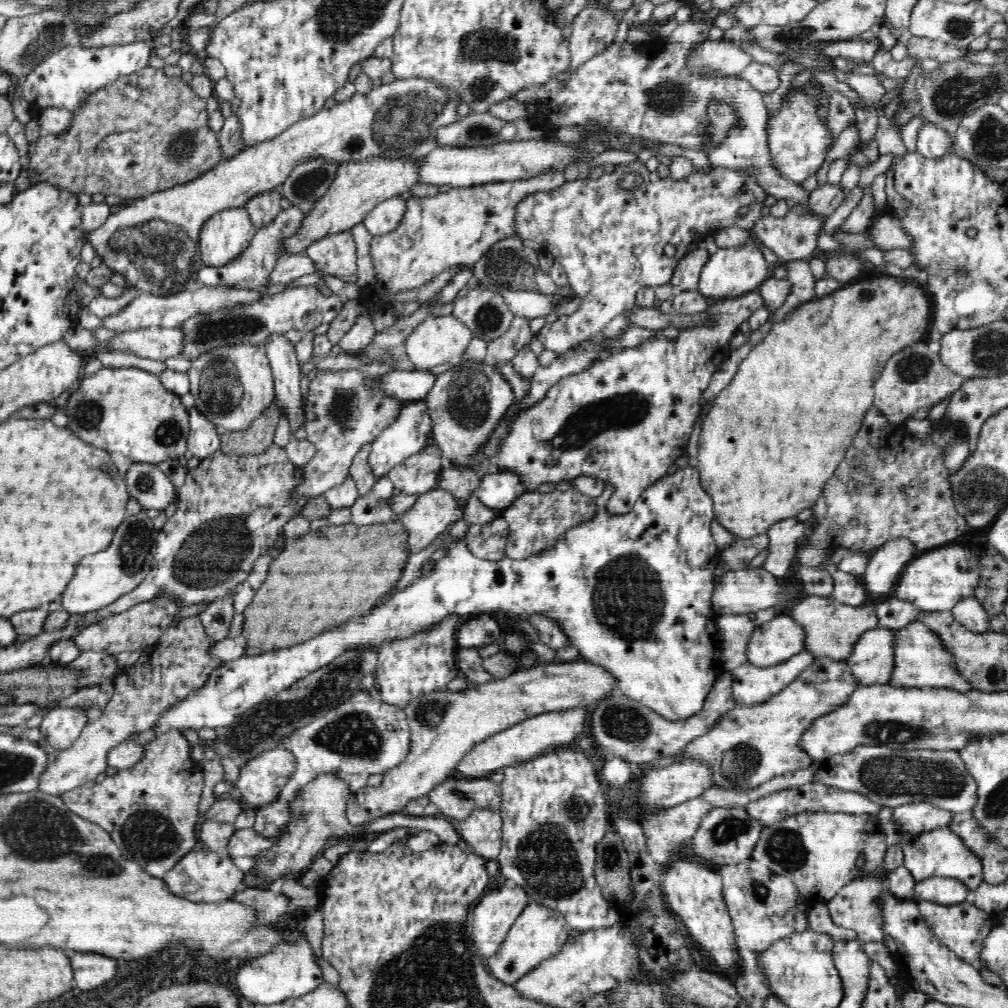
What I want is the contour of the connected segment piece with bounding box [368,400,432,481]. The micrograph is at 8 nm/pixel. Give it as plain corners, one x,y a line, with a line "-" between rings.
424,400
405,402
398,412
396,421
385,430
370,444
370,470
376,477
376,481
382,476
387,476
388,471
401,464
406,458
422,452
428,447
428,436
432,432
432,419

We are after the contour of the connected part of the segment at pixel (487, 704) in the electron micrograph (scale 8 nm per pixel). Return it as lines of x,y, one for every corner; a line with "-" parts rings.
574,660
569,663
550,662
538,663
528,669
519,668
508,678
492,679
491,681
476,684
468,683
463,691
433,692
414,698
405,708
408,726
410,727
410,748
406,758
392,770
383,774
380,786
359,788
351,793
347,802
346,818
352,826
362,826
370,820
380,816
402,813
406,804
414,798
426,796
438,784
454,775
454,768
462,757
474,746
490,738
493,734
506,730
527,718
549,712
556,712
581,707
582,709
595,705
601,699
617,694
616,677
608,669
590,663
586,660

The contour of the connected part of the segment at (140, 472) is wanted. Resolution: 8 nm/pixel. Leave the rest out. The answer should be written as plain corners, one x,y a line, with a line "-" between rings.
134,463
127,471
123,485
143,510
164,511
173,501
174,486
158,466

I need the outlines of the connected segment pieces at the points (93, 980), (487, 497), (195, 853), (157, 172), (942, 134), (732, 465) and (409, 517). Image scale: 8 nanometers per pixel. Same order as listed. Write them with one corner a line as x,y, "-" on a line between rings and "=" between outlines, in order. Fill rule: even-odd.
78,954
72,958
74,980
81,990
92,990
111,981
117,974
117,962
100,954
=
506,471
493,472
483,478
474,494
490,510
501,513
503,509
514,503
514,500
526,493
526,489
518,474
=
207,849
192,850
163,876
165,887
175,896
194,903
220,903
234,898
243,889
245,873
240,871
228,852
212,852
=
151,66
141,68
135,74
122,76
82,102
82,106
72,113
68,130
41,136
36,142
30,143
30,186
50,183
74,195
80,192
104,194
106,197
118,195
125,201
131,201
176,185
184,185
217,165
223,154
217,134
207,127
210,114
206,112
206,99
192,90
166,90
166,84
158,84
158,80
160,74
156,74
156,69
-
146,70
152,74
152,90
146,86
=
925,123
918,131
916,151
928,158
942,158
953,152
953,139
948,131
934,123
=
890,276
864,280
859,283
851,282
848,287
838,289
832,294
800,304
787,321
775,322
767,336
750,349
747,357
739,364
734,378
716,395
703,419
696,468
702,489
712,499
716,527
727,530
740,539
752,538
766,533
776,522
796,517
799,512
818,502
826,482
832,478
836,466
844,458
844,454
852,442
850,438
860,430
866,410
873,405
875,393
873,384
884,370
887,360
900,350
910,347
918,341
925,341
930,326
932,326
930,318
932,318
931,301
924,286
918,285
915,281
=
432,489
418,495
418,500
396,519
407,531
408,554
419,553
448,526
463,518
464,506
458,506
454,495

